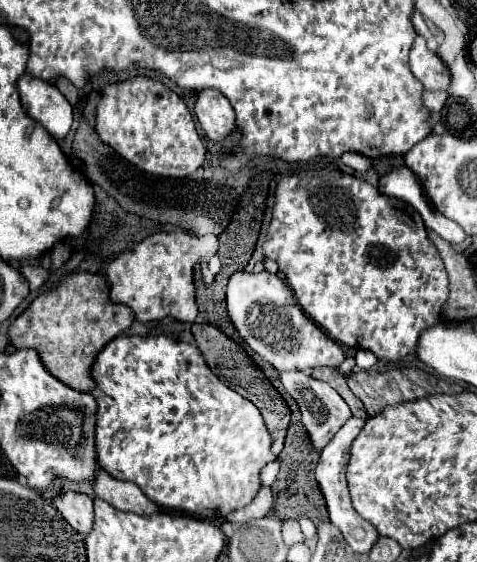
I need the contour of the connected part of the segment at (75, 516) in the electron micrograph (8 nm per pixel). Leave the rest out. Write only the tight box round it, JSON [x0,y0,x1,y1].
[53,492,93,534]

